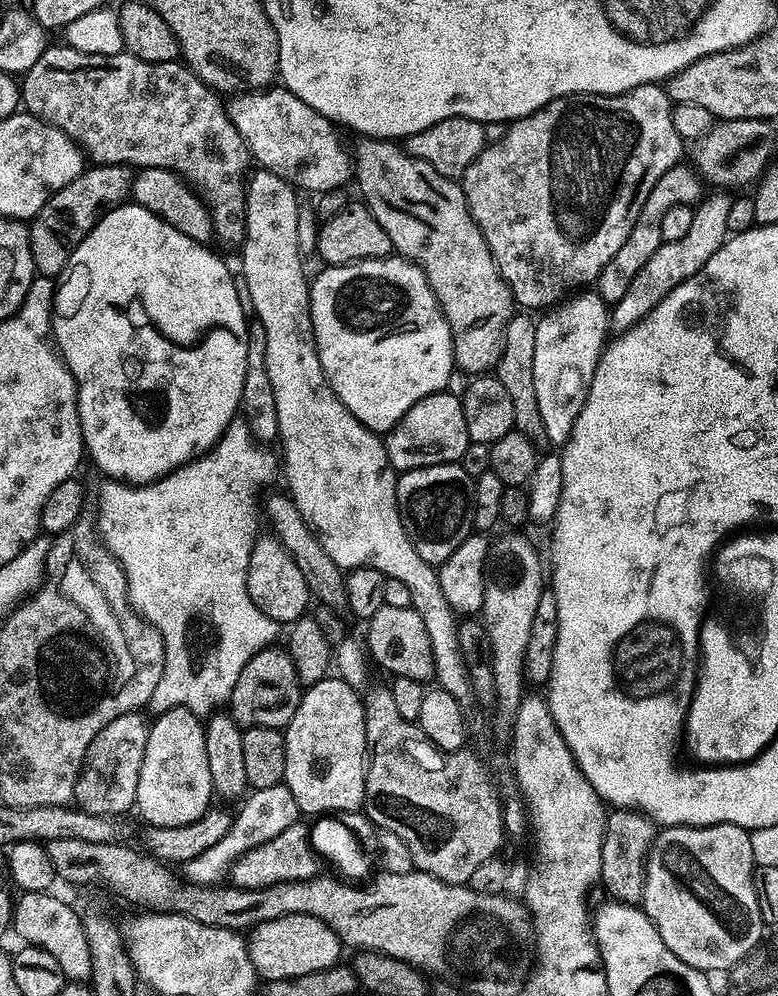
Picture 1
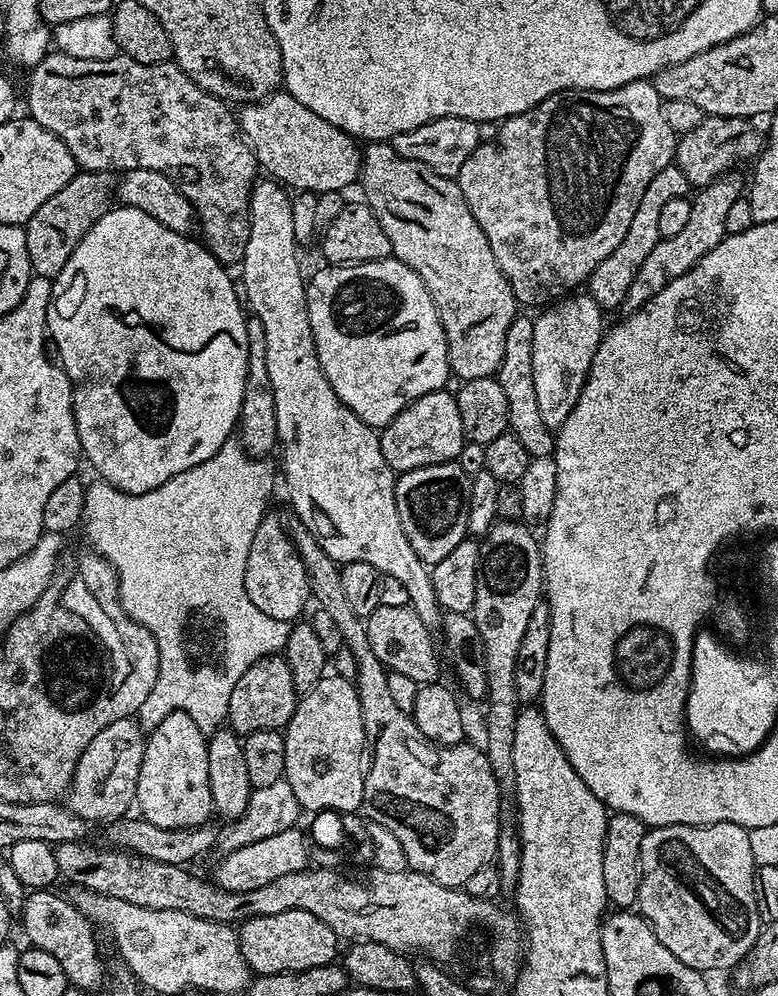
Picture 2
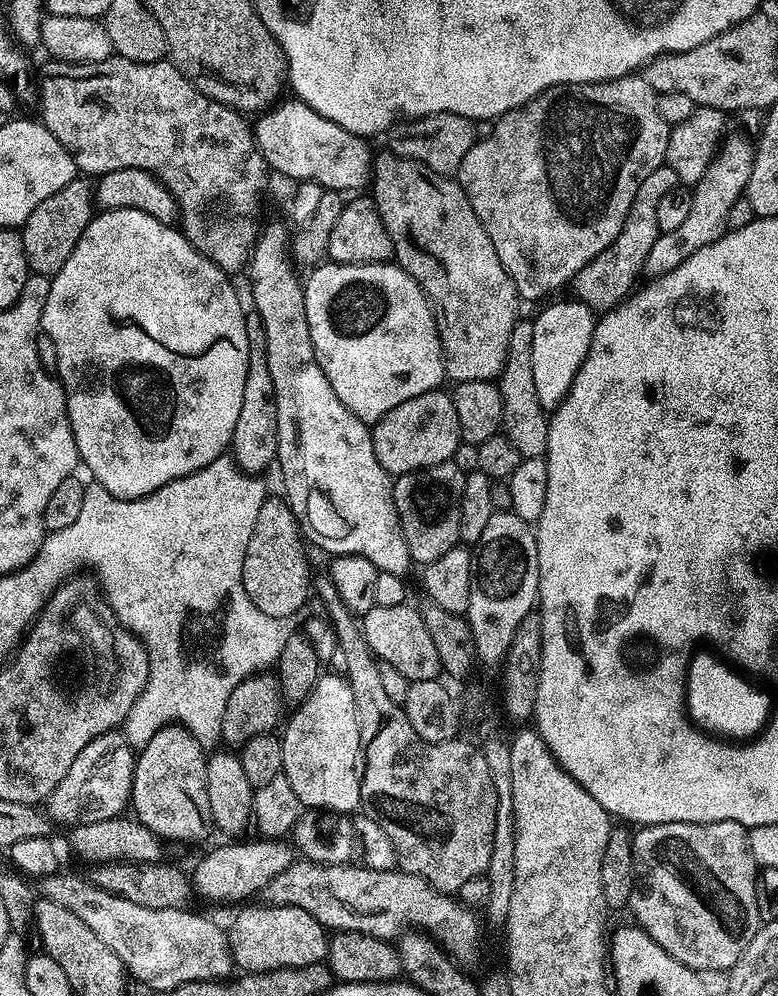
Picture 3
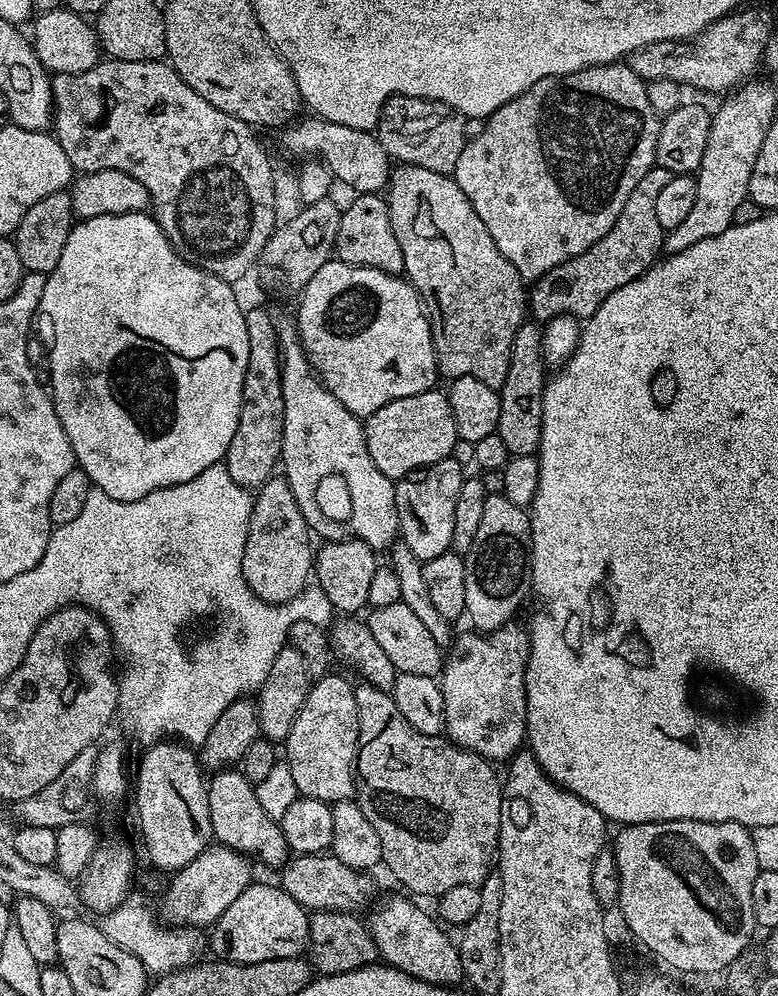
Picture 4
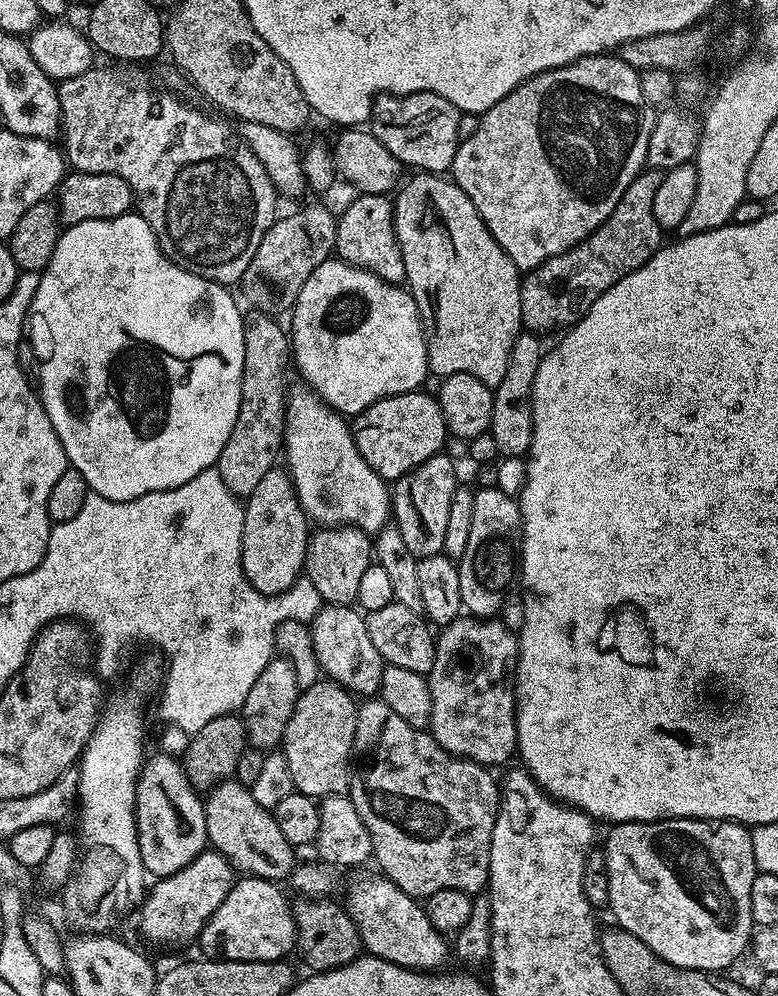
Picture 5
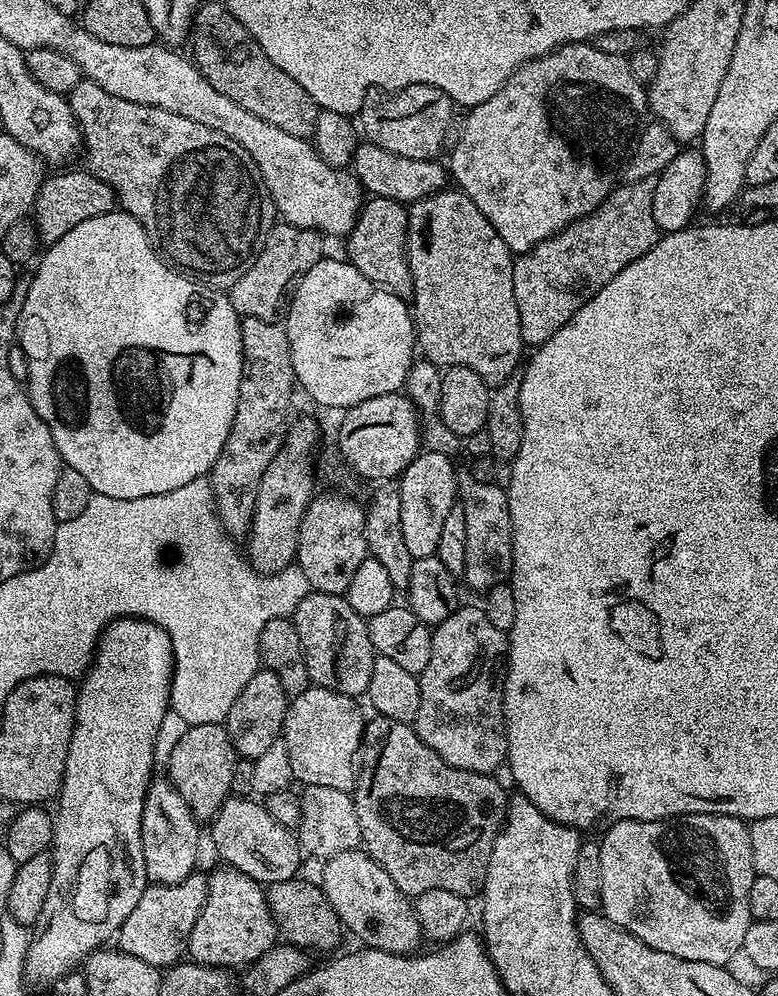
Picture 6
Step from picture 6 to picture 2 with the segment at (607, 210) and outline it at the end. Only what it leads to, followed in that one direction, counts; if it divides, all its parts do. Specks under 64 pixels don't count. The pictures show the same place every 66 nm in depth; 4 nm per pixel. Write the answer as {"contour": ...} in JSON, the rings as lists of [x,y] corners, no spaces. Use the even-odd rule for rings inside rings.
{"contour":[[[675,166],[658,170],[658,174],[650,178],[646,186],[646,194],[642,194],[642,202],[638,202],[638,210],[630,222],[630,230],[626,230],[626,238],[620,243],[618,250],[614,250],[614,254],[602,258],[602,262],[598,262],[595,270],[588,275],[587,295],[591,296],[600,308],[609,310],[609,308],[617,307],[619,309],[623,305],[626,290],[630,290],[630,282],[634,282],[634,278],[642,270],[642,262],[650,258],[650,250],[654,250],[654,246],[662,239],[658,230],[658,217],[662,215],[666,202],[679,196],[688,196],[689,192],[690,185],[686,174],[682,174],[682,170]]]}

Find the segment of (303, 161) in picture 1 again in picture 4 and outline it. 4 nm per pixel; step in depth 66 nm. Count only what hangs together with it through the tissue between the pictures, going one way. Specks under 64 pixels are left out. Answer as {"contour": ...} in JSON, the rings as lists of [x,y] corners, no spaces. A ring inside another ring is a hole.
{"contour":[[[311,118],[297,119],[283,129],[284,148],[292,156],[315,158],[329,169],[337,181],[340,180],[356,194],[380,194],[388,187],[390,157],[371,131],[335,124],[329,120]]]}

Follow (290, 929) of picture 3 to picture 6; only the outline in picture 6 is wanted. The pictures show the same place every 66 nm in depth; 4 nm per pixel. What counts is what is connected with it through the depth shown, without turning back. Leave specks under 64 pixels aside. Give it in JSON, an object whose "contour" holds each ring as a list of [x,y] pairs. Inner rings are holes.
{"contour":[[[220,866],[216,873],[211,873],[202,914],[198,914],[194,930],[190,930],[187,955],[197,964],[236,970],[239,964],[251,966],[277,943],[276,920],[268,909],[268,897],[262,885],[237,868]]]}

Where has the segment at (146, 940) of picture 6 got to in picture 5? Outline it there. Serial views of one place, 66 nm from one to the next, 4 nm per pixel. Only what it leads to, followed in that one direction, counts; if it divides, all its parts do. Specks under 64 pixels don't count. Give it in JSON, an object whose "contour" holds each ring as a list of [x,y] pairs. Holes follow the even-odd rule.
{"contour":[[[205,850],[198,858],[194,858],[192,864],[187,864],[182,870],[178,870],[173,876],[162,876],[155,881],[156,885],[147,889],[146,895],[139,905],[140,932],[152,944],[161,944],[164,948],[176,948],[179,944],[188,944],[199,937],[206,922],[218,910],[218,906],[224,901],[224,895],[234,883],[234,869],[225,856],[215,850]]]}

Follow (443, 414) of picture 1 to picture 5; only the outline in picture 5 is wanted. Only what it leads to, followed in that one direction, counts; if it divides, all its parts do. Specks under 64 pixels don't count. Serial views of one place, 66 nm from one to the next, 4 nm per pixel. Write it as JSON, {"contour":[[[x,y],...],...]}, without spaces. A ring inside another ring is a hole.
{"contour":[[[424,390],[382,398],[365,412],[359,412],[350,427],[358,454],[366,458],[370,470],[377,472],[385,482],[395,482],[407,472],[413,472],[422,462],[437,455],[450,436],[439,399],[435,395],[427,396]]]}

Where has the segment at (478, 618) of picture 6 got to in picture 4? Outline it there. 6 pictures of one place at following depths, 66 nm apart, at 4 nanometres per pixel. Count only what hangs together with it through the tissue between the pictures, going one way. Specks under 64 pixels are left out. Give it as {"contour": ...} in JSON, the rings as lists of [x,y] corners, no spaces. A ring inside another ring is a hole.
{"contour":[[[509,622],[487,634],[479,630],[471,631],[461,636],[459,633],[453,639],[438,677],[444,707],[443,735],[458,747],[476,752],[484,760],[507,762],[525,747],[528,734],[524,689],[524,671],[528,665],[528,630],[521,625],[519,628],[516,622]]]}

